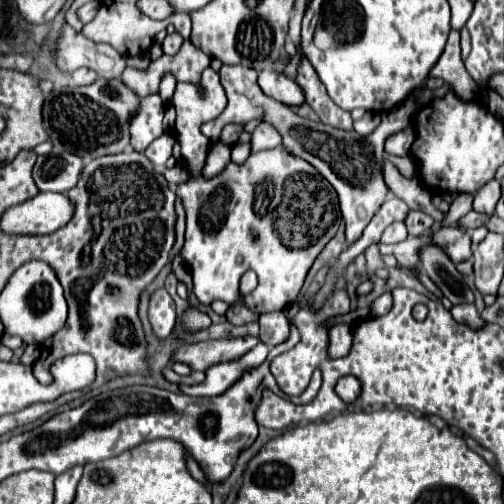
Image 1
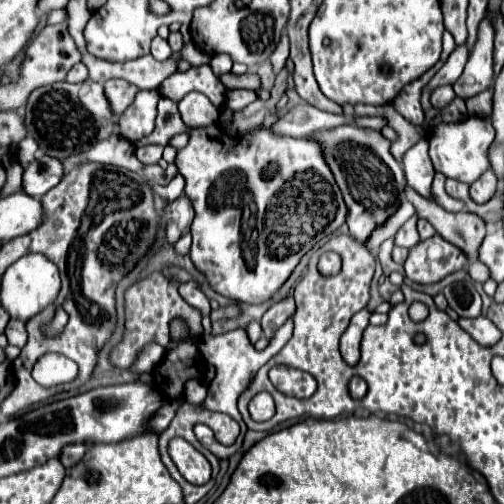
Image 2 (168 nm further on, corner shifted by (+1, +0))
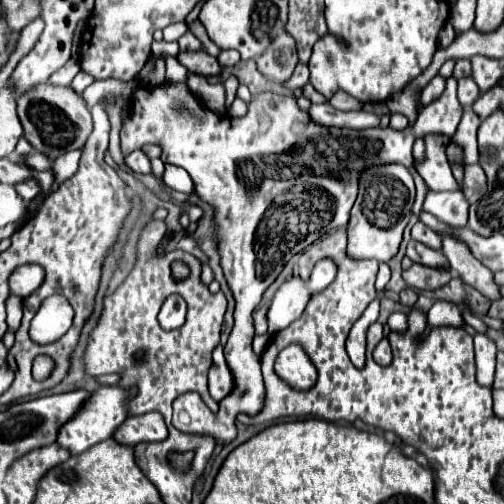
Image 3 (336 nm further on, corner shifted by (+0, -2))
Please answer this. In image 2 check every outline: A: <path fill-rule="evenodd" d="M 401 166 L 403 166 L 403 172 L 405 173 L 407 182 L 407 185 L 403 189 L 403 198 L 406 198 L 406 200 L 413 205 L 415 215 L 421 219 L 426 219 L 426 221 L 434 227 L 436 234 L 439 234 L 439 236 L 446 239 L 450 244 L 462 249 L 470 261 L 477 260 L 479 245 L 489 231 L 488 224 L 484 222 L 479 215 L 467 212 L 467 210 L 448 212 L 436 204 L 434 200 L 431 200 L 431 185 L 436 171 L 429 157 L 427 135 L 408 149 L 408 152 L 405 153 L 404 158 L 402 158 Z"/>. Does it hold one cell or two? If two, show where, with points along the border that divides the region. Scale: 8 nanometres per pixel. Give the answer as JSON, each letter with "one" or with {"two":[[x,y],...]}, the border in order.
{"A":{"two":[[407,185],[419,193],[430,199]]}}

